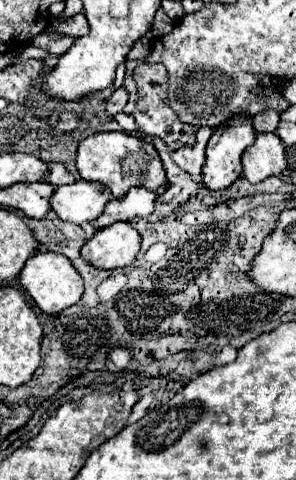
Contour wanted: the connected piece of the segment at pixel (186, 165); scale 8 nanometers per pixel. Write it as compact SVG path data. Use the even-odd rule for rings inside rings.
M200 129L196 135L198 137L196 137L194 147L182 147L182 149L174 151L172 159L180 169L184 169L186 173L200 179L200 171L202 171L202 165L206 161L206 143L212 135L212 129Z

